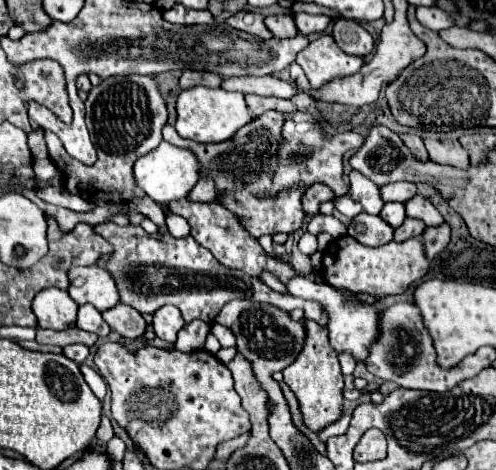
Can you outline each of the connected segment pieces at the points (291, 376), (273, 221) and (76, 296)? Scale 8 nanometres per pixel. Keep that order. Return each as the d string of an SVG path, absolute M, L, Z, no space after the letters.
M302 319L302 325L306 329L304 347L302 347L300 355L294 359L294 363L284 369L282 375L284 375L284 381L290 385L290 389L296 393L296 397L300 401L304 423L312 431L320 431L326 425L330 425L332 421L340 419L340 409L342 409L342 401L344 401L342 399L344 381L342 381L338 355L334 353L334 349L328 343L326 327L322 327L310 319Z
M266 111L260 117L252 119L244 127L236 131L236 135L222 143L196 143L182 139L172 125L164 127L164 141L174 143L178 147L190 149L200 163L200 177L210 177L216 183L216 197L222 207L234 213L250 235L272 235L272 233L294 233L306 221L302 197L306 193L304 185L292 185L284 191L278 191L272 197L258 197L260 193L268 193L272 189L272 177L280 165L278 149L284 143L282 137L284 115L280 111Z
M98 265L70 267L68 281L68 293L78 305L90 303L98 311L106 311L120 301L112 275Z

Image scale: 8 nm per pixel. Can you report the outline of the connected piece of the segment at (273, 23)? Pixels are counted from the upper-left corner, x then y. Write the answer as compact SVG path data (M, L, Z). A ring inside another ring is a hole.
M268 15L264 19L264 23L274 37L296 37L298 35L294 17L290 17L290 15Z

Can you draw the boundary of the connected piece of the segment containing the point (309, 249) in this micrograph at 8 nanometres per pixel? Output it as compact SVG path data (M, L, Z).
M306 231L306 233L300 237L300 241L298 241L298 249L300 249L304 255L316 253L316 251L318 251L318 249L316 249L316 237Z

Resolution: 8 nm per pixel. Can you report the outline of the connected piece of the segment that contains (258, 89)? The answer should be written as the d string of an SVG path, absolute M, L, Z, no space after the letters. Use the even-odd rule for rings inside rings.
M274 75L264 77L228 77L222 81L222 89L240 91L240 93L256 93L256 95L276 95L276 97L292 97L294 85L282 81Z

